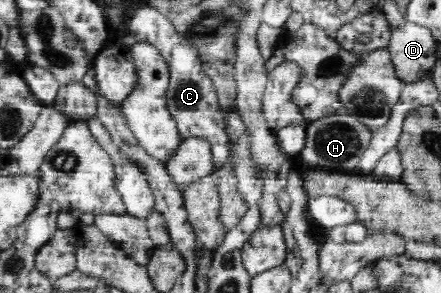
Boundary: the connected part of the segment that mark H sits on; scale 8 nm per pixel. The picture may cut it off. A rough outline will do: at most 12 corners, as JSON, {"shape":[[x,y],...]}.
{"shape":[[345,111],[307,122],[299,163],[360,169],[367,125]]}

